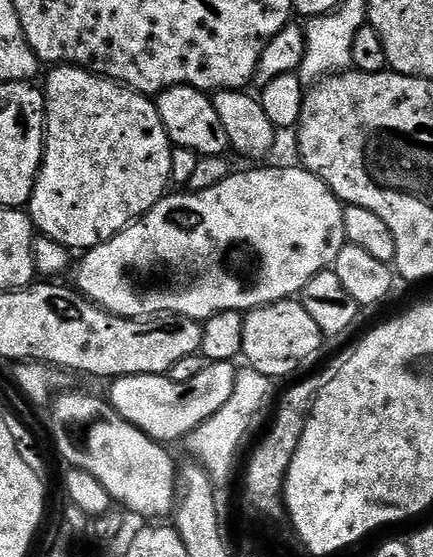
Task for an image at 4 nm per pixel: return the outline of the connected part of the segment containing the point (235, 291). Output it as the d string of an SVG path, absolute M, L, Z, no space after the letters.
M250 169L247 173L231 172L216 187L208 187L208 191L192 193L189 191L174 191L157 201L153 207L122 229L110 241L100 243L94 249L87 249L81 254L82 262L78 265L78 282L76 288L88 301L93 301L102 309L116 314L118 317L137 317L139 319L153 319L159 315L172 317L187 317L199 323L206 321L220 311L236 311L245 314L251 309L259 309L277 301L289 301L301 294L302 288L320 271L331 268L340 255L340 251L347 245L344 231L343 202L316 175L307 169Z

